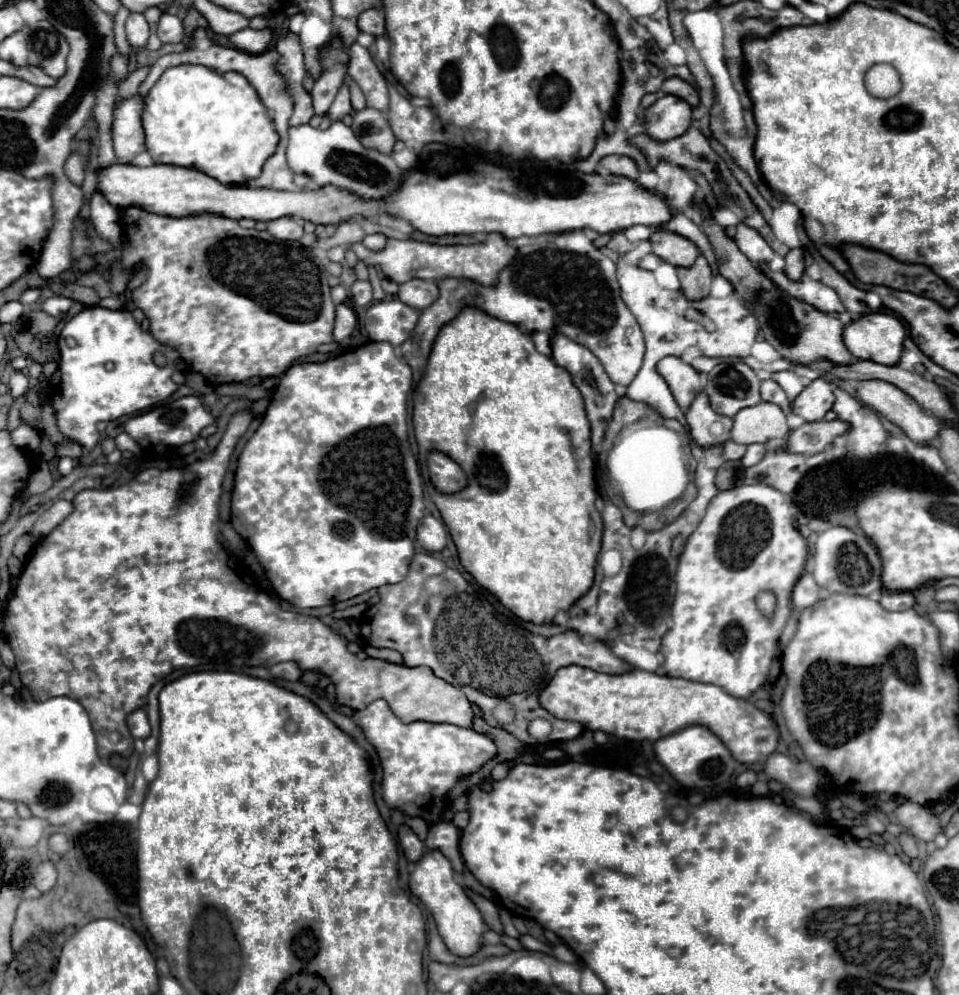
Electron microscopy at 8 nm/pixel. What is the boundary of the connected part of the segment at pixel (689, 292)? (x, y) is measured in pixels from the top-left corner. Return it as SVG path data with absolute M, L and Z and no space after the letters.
M699 254L697 262L693 266L677 268L677 274L681 280L681 292L687 300L701 300L701 298L709 296L713 272L703 254Z

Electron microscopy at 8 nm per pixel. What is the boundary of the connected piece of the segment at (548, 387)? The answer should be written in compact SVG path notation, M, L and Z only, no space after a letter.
M463 308L451 322L447 322L441 332L437 334L437 340L433 342L427 370L423 378L419 380L415 394L413 394L413 428L415 438L419 444L419 458L425 460L427 452L439 450L451 456L467 474L467 486L455 494L437 494L437 490L431 490L429 496L439 504L441 518L445 526L449 528L449 534L457 546L459 560L463 568L475 578L479 586L495 594L505 608L509 608L513 614L517 614L521 620L543 624L551 622L559 610L569 610L569 606L583 596L595 576L595 562L601 548L601 534L603 534L603 522L601 514L595 508L595 482L593 482L593 460L591 460L591 428L587 428L587 416L583 406L583 396L573 384L569 372L561 366L557 366L551 358L537 352L533 340L529 334L521 332L515 324L497 320L479 308Z

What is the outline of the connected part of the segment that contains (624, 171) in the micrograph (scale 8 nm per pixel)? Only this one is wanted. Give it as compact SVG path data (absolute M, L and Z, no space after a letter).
M605 156L605 158L599 160L599 166L609 170L615 176L625 176L625 178L631 178L631 180L637 178L637 174L639 174L637 164L627 156Z

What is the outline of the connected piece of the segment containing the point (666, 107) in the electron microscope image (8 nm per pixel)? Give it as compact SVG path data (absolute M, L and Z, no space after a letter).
M661 96L645 114L645 134L657 142L681 136L691 126L691 106L675 96Z

